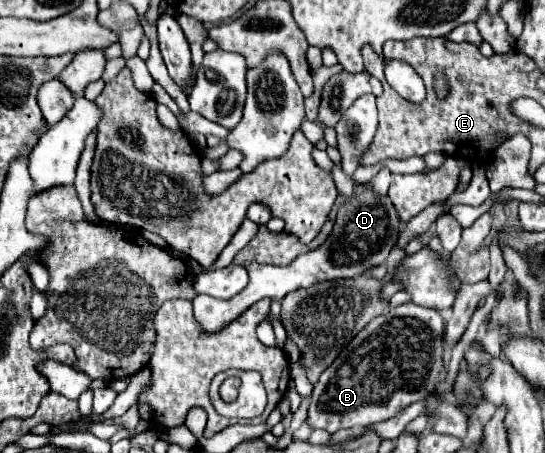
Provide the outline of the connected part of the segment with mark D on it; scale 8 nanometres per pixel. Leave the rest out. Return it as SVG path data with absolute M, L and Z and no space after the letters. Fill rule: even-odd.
M366 188L362 194L348 198L338 208L338 216L336 216L334 228L330 232L330 238L322 246L318 246L312 252L300 254L288 266L261 265L256 262L245 265L249 275L248 286L230 300L218 300L212 296L196 296L194 298L194 318L200 324L202 332L216 334L218 330L226 328L234 318L238 318L242 312L246 312L254 302L258 302L262 298L282 300L288 292L294 292L298 288L308 288L316 282L352 278L352 276L364 274L364 272L372 270L374 266L380 266L386 262L390 250L398 242L398 234L400 234L400 218L396 214L396 208L390 202L390 198L378 196L370 188Z

